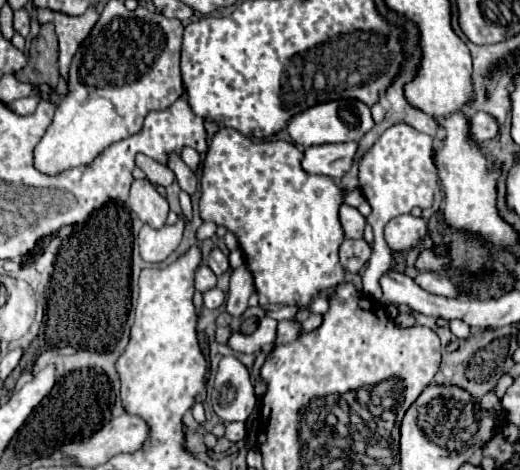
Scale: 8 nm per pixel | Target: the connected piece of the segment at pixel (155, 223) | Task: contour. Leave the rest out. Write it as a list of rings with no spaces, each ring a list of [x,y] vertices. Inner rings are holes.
[[[147,180],[133,182],[129,192],[129,208],[143,224],[151,228],[163,228],[169,214],[167,200]]]

